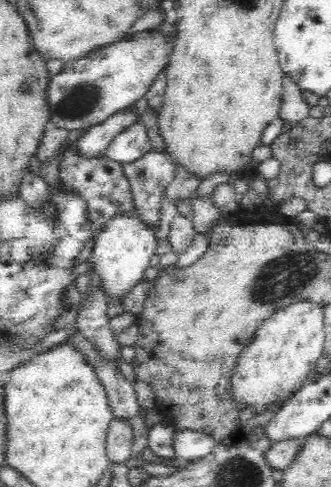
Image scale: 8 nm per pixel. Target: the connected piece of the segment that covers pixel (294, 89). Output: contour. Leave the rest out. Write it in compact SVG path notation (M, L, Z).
M285 77L283 98L278 111L278 117L282 120L281 134L290 134L300 124L300 120L310 116L310 108L302 98L296 82Z

